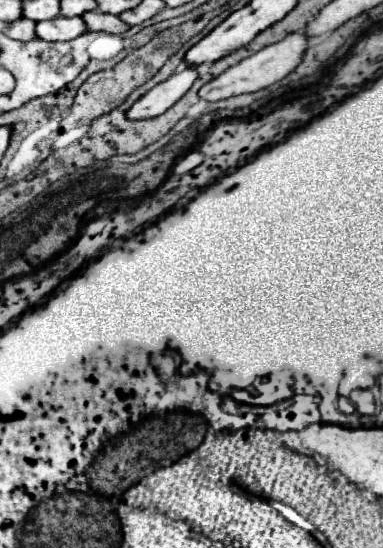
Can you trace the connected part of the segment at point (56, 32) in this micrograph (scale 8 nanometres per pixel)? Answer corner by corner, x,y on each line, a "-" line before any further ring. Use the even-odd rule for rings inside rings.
56,17
44,23
36,23
36,37
42,41
72,41
86,33
82,17

